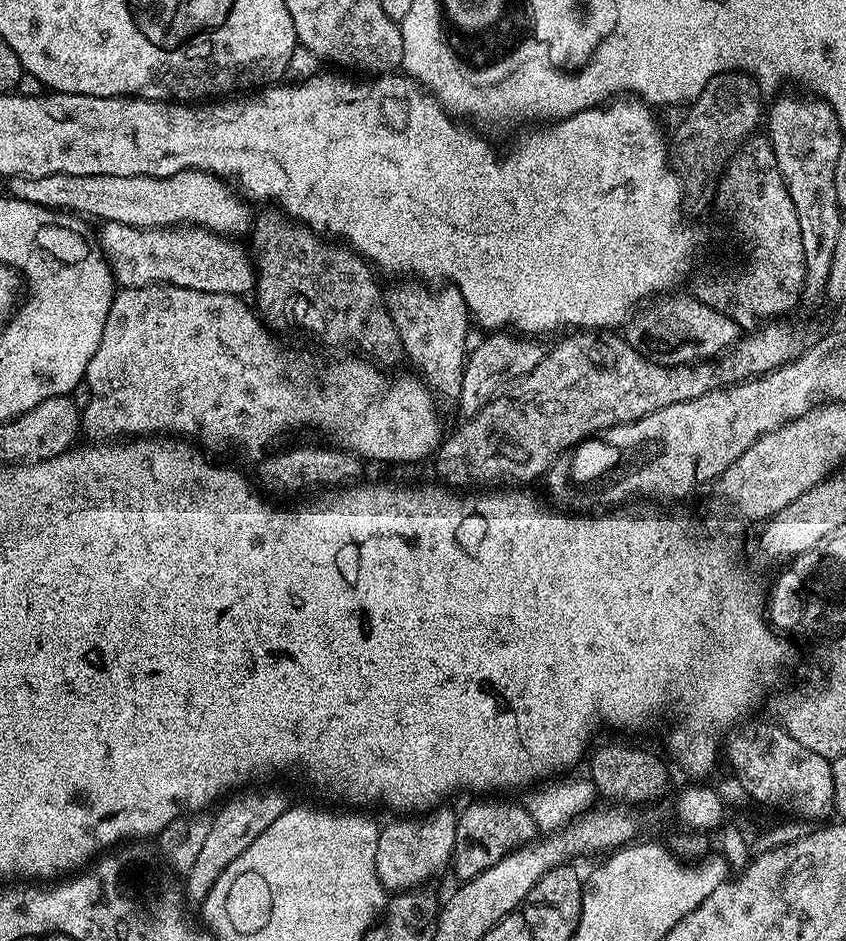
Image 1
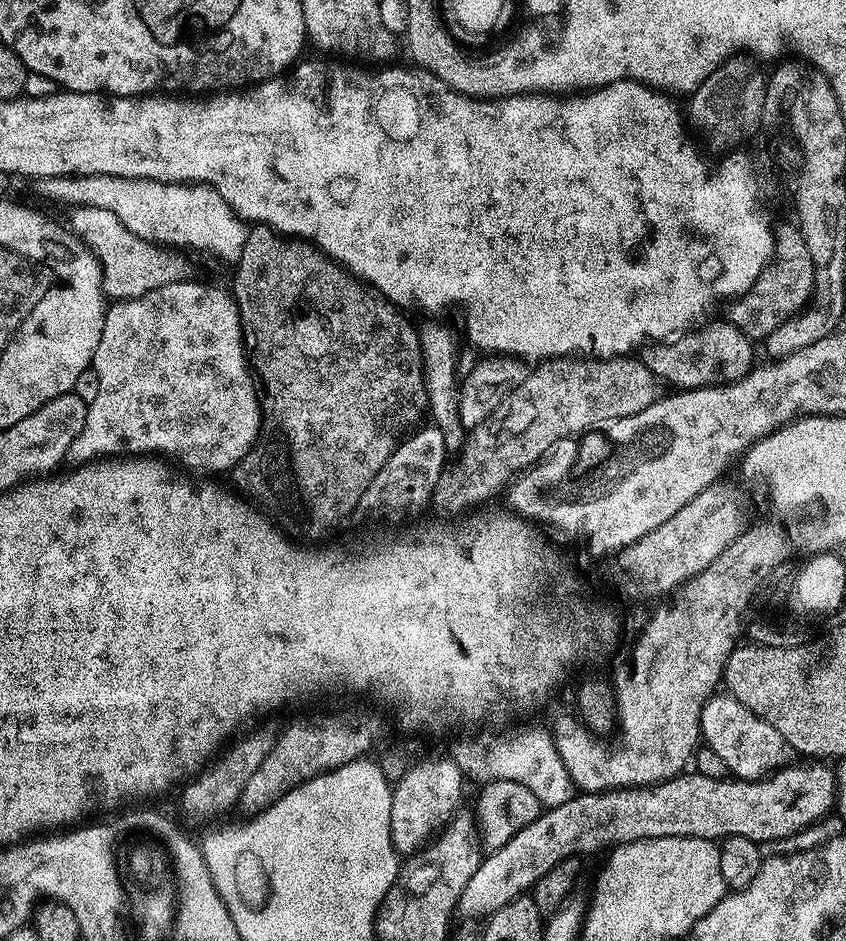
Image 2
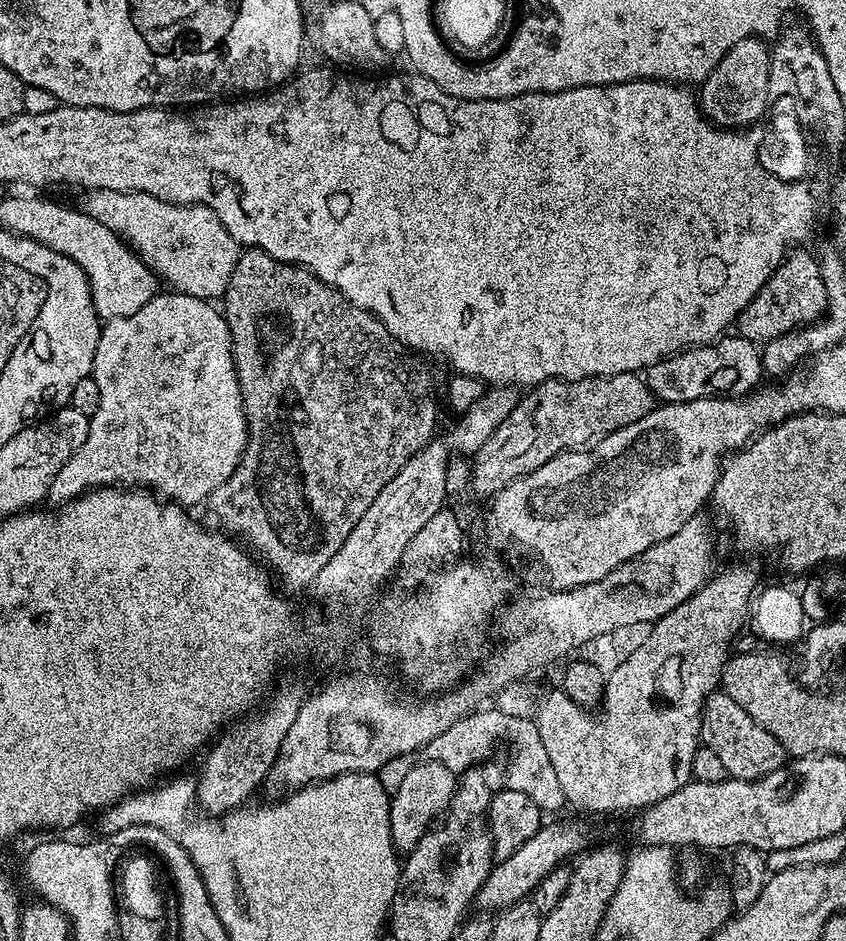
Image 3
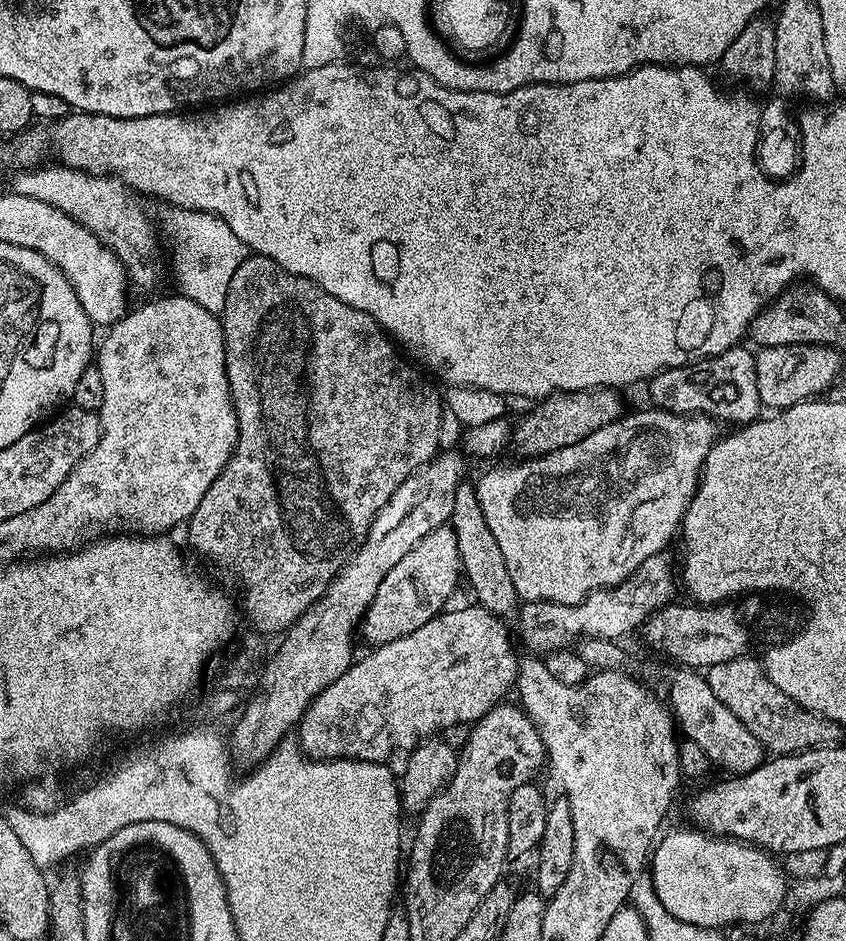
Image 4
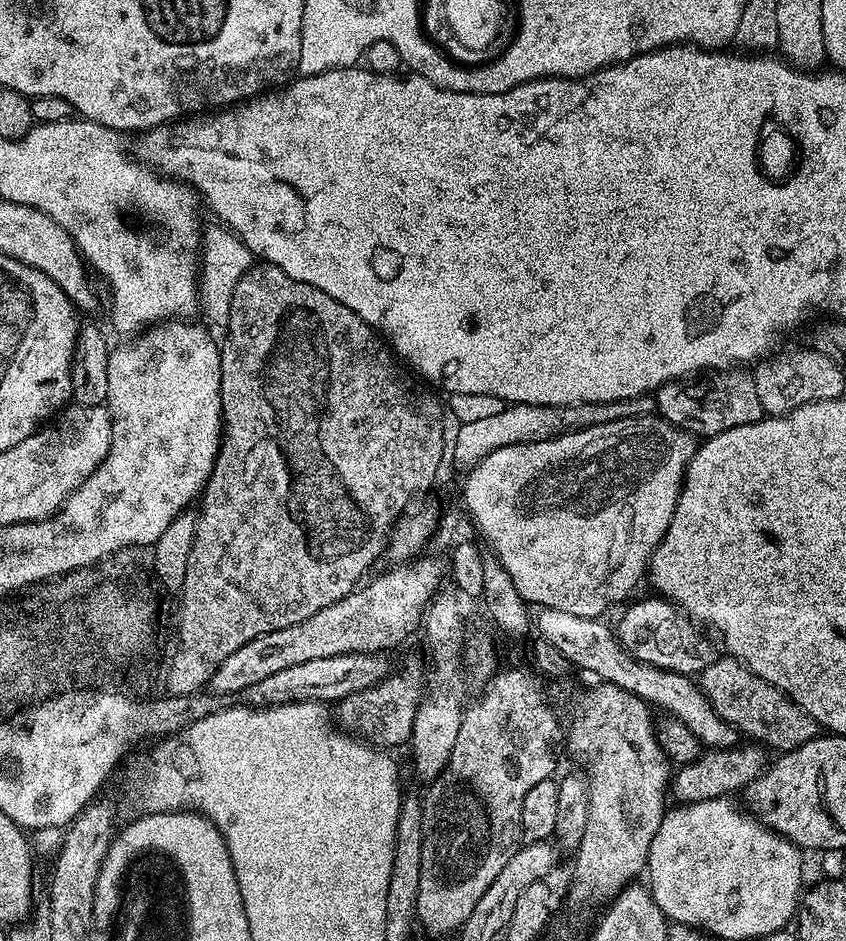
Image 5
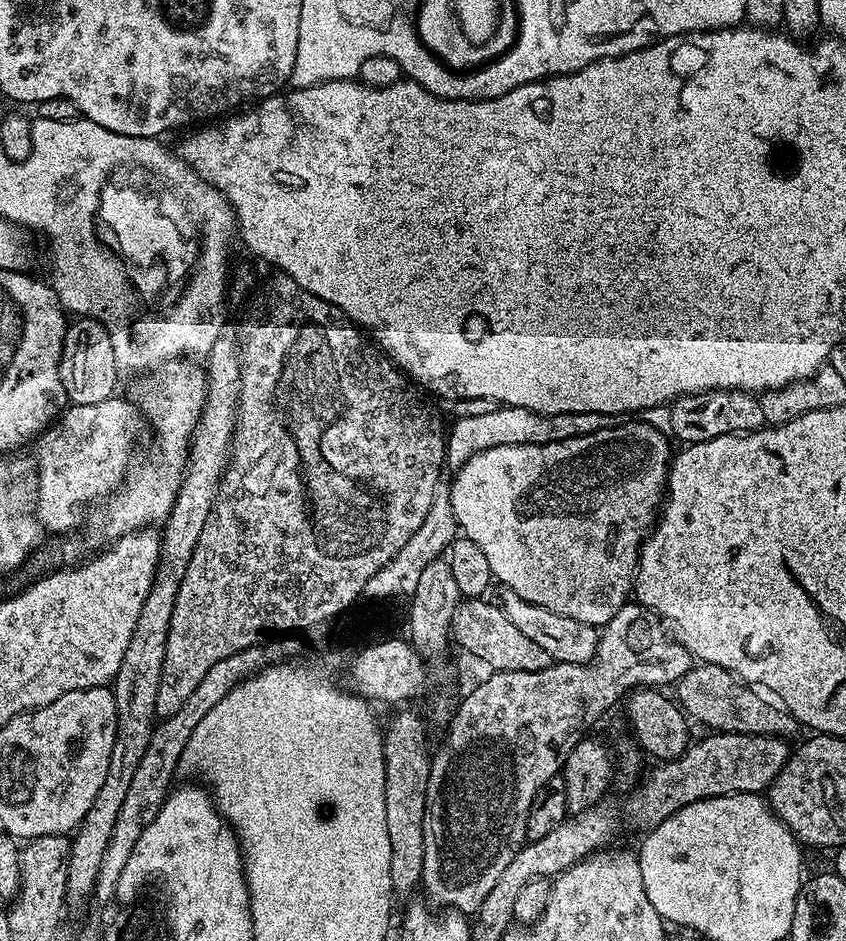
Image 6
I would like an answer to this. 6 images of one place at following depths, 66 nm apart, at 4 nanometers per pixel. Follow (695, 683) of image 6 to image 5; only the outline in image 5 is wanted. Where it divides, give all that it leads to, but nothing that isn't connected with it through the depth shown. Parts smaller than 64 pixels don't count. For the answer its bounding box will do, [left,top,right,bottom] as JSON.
[698,654,818,754]

